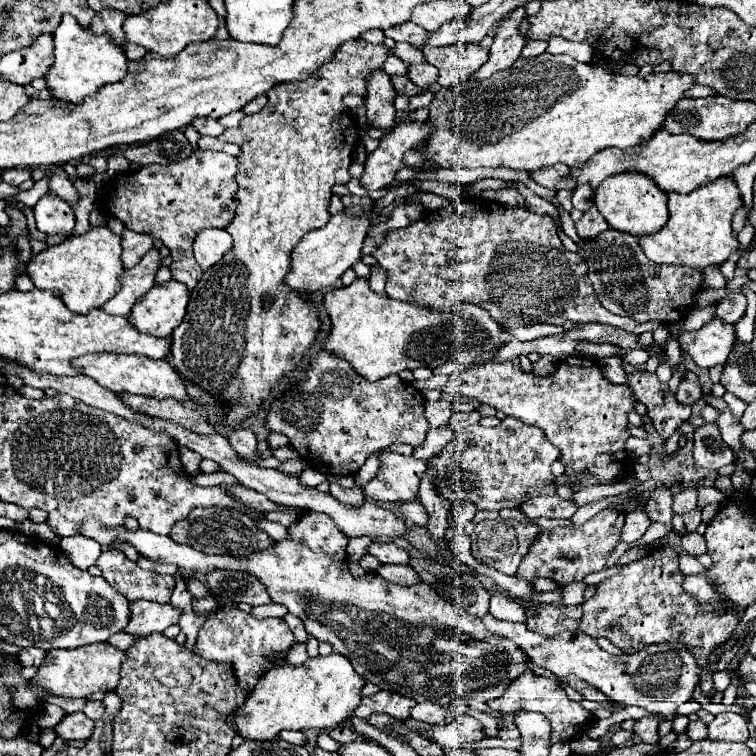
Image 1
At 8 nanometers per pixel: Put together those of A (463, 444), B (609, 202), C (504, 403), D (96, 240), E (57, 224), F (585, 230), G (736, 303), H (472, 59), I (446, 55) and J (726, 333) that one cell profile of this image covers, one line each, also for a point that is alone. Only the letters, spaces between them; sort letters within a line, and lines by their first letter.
A
B
C
D
E
F
G
H I
J

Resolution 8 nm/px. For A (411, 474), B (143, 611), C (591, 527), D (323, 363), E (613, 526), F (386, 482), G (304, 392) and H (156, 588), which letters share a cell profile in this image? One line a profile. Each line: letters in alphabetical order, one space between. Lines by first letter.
A F
B
C E
D G
H

